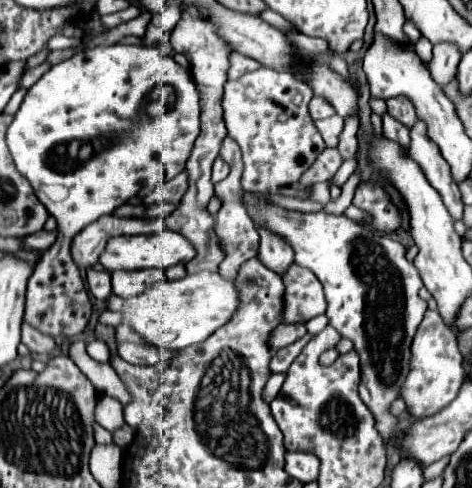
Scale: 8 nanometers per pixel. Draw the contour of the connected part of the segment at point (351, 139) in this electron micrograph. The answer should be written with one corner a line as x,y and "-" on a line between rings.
358,117
346,119
344,131
340,133
340,145
338,145
344,159
352,159
358,153
358,127
360,127

